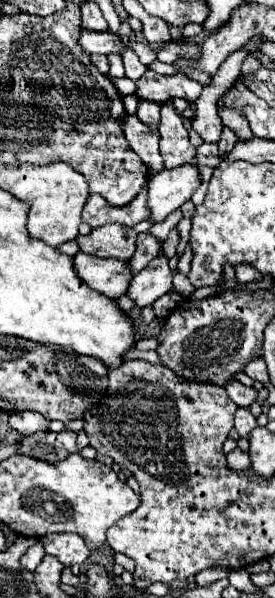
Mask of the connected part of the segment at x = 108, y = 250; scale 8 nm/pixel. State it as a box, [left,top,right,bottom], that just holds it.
[76,225,136,261]

